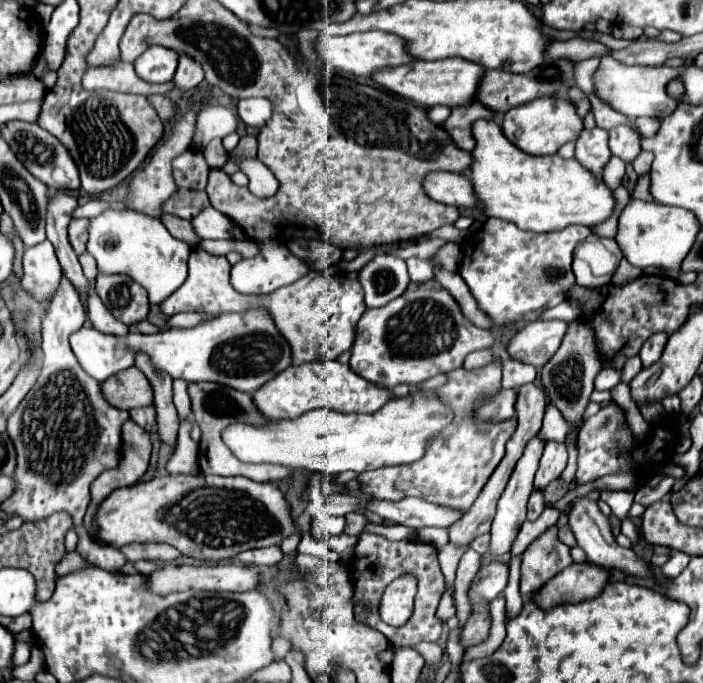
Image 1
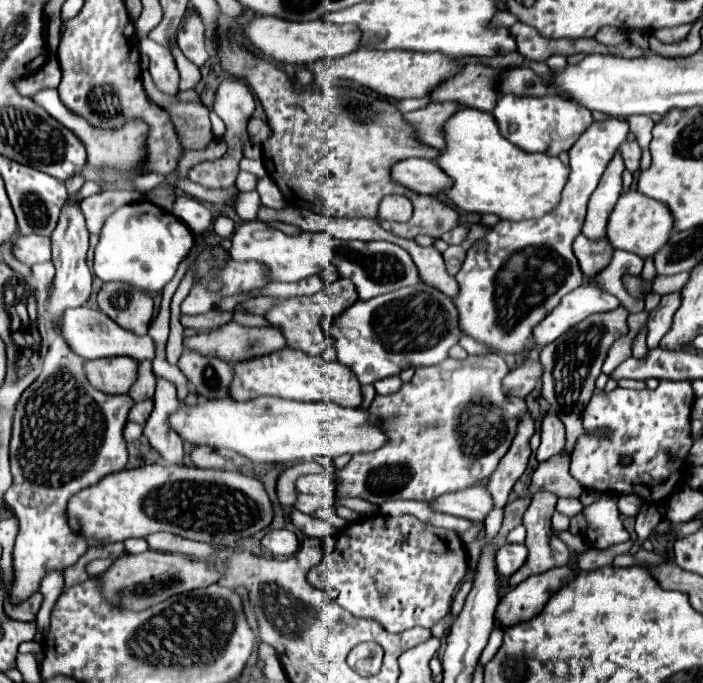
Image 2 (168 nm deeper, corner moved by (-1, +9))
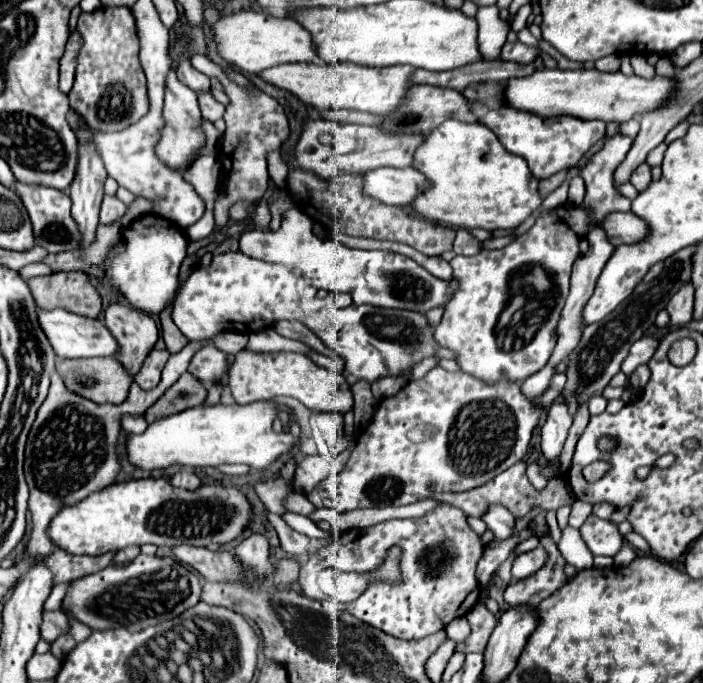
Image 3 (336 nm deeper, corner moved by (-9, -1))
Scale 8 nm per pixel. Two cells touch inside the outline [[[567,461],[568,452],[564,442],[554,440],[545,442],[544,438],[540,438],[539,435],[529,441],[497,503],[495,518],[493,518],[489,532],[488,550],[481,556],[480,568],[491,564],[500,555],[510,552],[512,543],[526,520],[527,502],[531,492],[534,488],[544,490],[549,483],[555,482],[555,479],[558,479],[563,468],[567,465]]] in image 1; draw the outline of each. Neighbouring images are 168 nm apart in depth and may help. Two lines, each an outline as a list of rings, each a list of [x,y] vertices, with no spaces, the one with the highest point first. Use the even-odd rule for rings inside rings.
[[[540,436],[533,437],[529,444],[527,444],[526,450],[523,452],[523,456],[516,463],[515,469],[505,491],[501,494],[499,502],[496,506],[495,518],[493,518],[492,526],[489,532],[490,541],[488,550],[480,560],[480,568],[486,567],[491,564],[492,561],[496,560],[500,555],[510,552],[513,541],[517,537],[519,530],[521,529],[524,521],[526,520],[527,502],[531,492],[534,489],[534,475],[537,472],[539,465],[539,458],[543,454],[543,447],[545,445],[544,438]]]
[[[548,440],[539,458],[537,472],[534,475],[534,488],[544,490],[551,482],[555,482],[567,465],[568,452],[564,442]]]

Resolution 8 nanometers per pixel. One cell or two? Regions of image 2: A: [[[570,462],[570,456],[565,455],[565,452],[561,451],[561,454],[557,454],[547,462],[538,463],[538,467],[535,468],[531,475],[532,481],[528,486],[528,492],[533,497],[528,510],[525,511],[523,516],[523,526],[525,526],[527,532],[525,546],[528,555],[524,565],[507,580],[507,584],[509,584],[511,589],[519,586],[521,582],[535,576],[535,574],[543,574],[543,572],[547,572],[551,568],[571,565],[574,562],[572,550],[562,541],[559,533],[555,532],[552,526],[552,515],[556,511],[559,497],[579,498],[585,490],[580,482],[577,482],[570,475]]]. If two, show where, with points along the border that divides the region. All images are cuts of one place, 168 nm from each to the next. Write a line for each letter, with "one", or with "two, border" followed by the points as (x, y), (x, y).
A: two, border (532, 494), (536, 491), (548, 490), (555, 493), (558, 497)

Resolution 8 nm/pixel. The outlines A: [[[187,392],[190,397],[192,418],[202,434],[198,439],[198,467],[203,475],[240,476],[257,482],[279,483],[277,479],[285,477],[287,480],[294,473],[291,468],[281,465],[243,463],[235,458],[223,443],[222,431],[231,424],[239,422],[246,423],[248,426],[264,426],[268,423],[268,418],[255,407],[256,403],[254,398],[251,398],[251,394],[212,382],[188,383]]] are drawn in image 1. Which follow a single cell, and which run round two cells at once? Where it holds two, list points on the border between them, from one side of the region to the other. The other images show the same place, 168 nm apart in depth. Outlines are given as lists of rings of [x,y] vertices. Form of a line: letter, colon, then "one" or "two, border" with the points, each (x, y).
A: one

